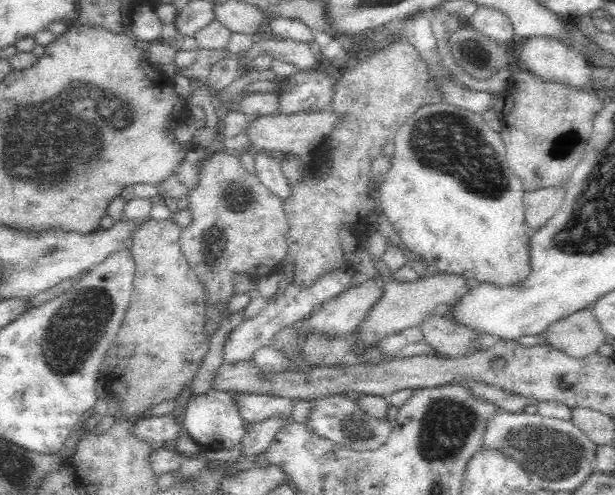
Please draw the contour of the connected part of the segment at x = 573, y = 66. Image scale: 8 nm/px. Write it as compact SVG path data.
M532 36L524 38L520 51L520 67L527 72L538 75L543 81L571 87L576 91L593 90L595 88L593 69L576 51L559 43L550 36Z

